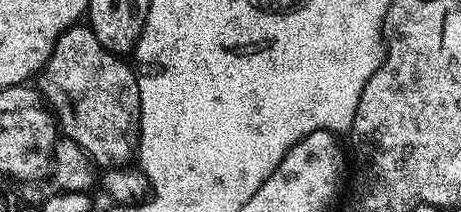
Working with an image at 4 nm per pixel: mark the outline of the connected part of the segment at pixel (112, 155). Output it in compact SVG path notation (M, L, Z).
M74 25L68 27L59 37L51 57L39 72L39 90L51 104L64 138L78 143L101 169L124 168L134 162L139 151L141 102L137 72L125 62L122 56L113 55L103 45L99 45L99 37L95 37L88 25Z

